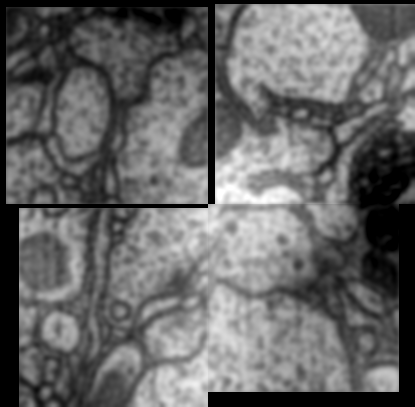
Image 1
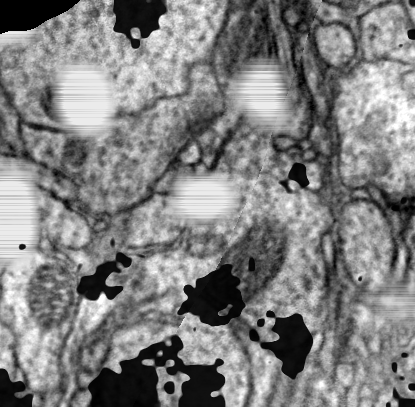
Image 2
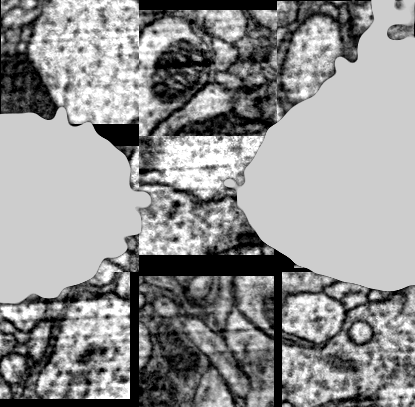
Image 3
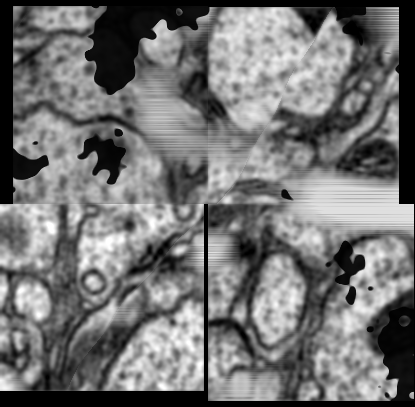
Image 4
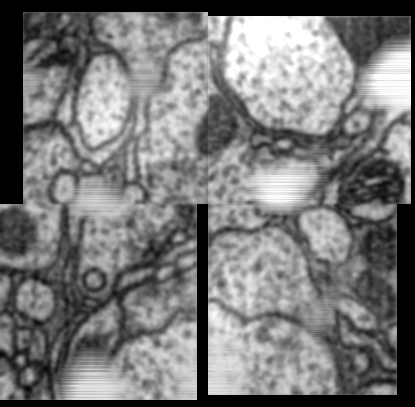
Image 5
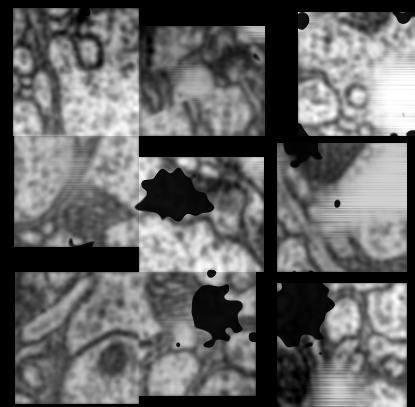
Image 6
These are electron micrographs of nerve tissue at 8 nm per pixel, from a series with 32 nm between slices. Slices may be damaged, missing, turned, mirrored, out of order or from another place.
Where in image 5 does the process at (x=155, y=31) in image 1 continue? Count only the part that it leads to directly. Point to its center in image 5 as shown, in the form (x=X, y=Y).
(x=144, y=34)

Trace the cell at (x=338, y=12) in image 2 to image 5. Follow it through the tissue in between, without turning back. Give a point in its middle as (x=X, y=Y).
(x=38, y=354)

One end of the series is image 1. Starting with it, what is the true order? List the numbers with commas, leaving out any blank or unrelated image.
1, 5, 4, 6, 3, 2

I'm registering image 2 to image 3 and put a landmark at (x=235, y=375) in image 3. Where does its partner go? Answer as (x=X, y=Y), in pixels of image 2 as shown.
(x=56, y=183)

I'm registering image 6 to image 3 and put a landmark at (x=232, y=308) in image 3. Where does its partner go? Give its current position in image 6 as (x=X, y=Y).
(x=67, y=357)

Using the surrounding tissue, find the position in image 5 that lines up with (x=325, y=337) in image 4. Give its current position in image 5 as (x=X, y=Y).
(x=151, y=140)

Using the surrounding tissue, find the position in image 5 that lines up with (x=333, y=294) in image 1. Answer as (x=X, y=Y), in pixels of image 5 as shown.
(x=328, y=314)

